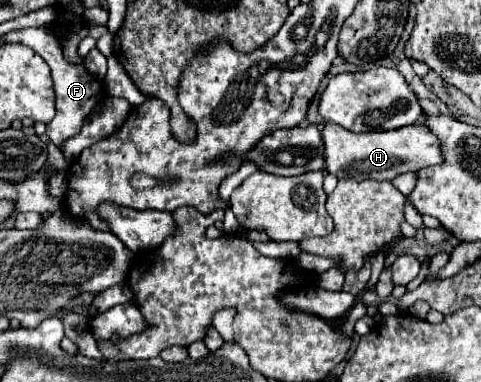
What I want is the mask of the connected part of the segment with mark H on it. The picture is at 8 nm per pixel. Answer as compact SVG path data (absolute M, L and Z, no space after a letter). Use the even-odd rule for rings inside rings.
M324 123L322 129L326 171L352 179L376 179L392 181L400 173L418 173L420 169L440 165L444 161L442 143L426 125L410 125L392 131L372 131L372 133L350 133L336 123Z

